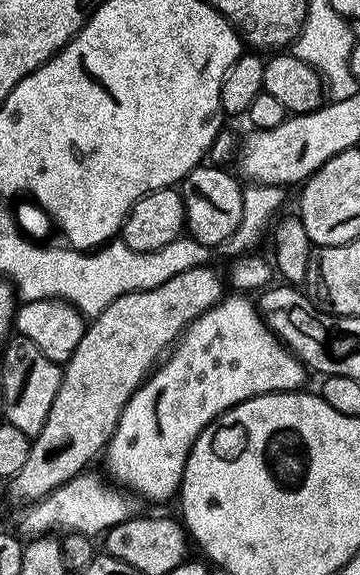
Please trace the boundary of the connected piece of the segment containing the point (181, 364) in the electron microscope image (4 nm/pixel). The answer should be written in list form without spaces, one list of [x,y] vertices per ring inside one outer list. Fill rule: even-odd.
[[[232,293],[206,309],[206,313],[202,313],[182,332],[167,358],[153,370],[123,407],[115,432],[104,450],[107,474],[119,486],[133,487],[140,496],[150,501],[173,498],[180,488],[185,463],[196,444],[196,438],[212,420],[256,395],[275,395],[305,386],[304,364],[268,328],[257,304],[248,299],[251,298],[247,294]]]

